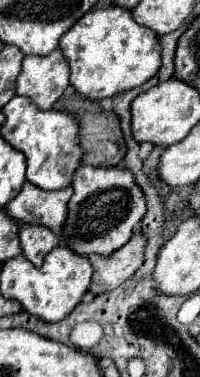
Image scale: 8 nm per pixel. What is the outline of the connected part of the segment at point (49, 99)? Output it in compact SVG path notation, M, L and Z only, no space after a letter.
M60 47L44 57L24 57L16 83L16 95L30 97L40 109L50 109L70 85L70 65Z

